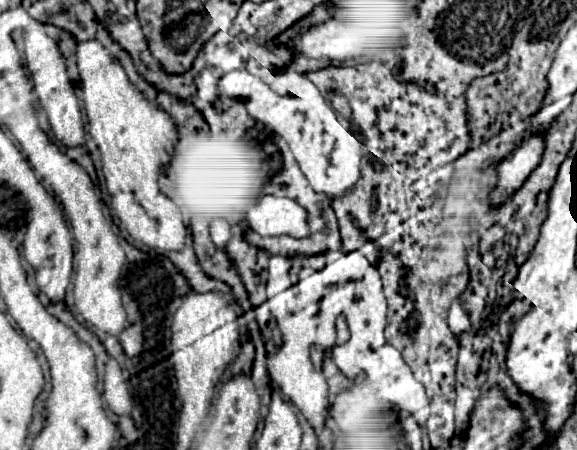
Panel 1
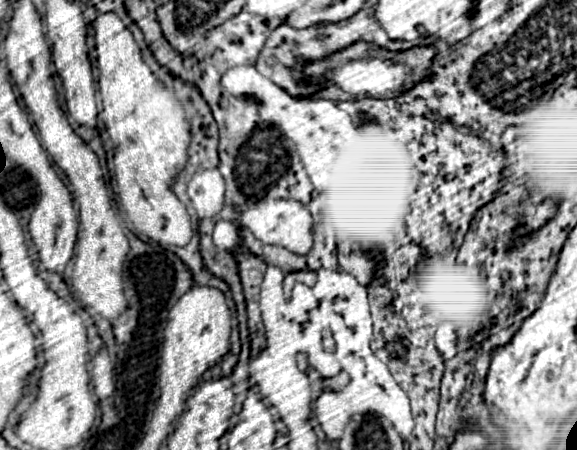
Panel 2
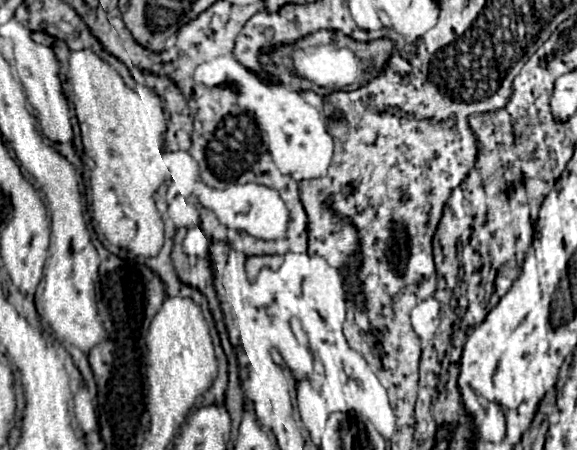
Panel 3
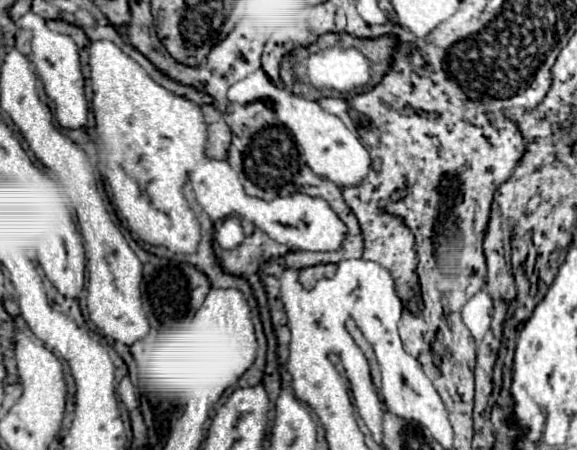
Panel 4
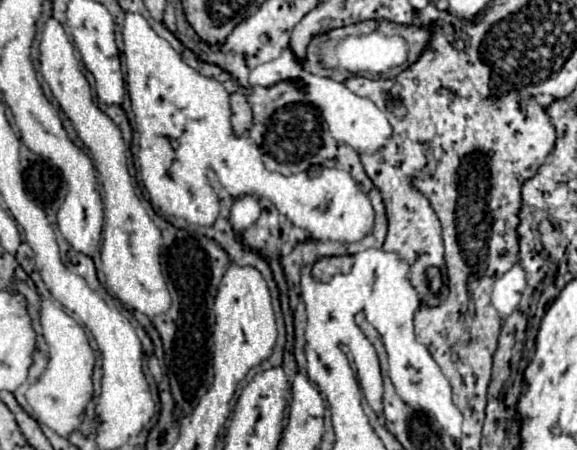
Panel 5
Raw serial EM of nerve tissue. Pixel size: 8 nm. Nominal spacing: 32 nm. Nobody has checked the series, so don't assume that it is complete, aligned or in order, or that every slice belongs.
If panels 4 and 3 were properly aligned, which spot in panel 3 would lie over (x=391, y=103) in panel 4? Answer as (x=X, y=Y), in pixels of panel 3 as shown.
(x=367, y=101)

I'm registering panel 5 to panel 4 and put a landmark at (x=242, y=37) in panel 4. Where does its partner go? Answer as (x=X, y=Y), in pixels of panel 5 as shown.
(x=269, y=20)

